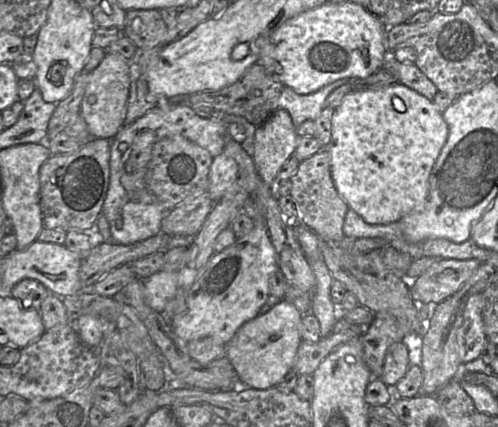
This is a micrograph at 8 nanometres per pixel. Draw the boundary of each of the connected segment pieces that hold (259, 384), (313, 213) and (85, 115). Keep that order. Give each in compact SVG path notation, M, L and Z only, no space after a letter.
M281 299L268 313L244 323L226 345L226 356L239 379L239 387L265 390L276 387L293 369L293 363L302 341L302 314Z
M323 148L300 162L296 174L290 179L292 183L290 195L297 205L301 225L308 227L318 237L341 241L345 236L343 225L349 207L335 187L331 173L330 152Z
M106 52L100 64L89 73L80 115L94 138L112 139L124 125L130 90L129 63L121 55Z

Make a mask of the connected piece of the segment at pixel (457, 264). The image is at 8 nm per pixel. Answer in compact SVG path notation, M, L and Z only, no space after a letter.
M438 259L415 279L410 288L413 300L439 304L452 296L480 267L476 259Z

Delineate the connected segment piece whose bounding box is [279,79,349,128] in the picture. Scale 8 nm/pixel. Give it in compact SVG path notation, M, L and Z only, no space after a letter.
M340 79L306 95L300 95L284 86L279 98L279 108L286 110L297 128L305 120L316 120L325 107L325 101L336 88L347 84L348 79Z

